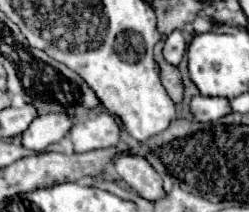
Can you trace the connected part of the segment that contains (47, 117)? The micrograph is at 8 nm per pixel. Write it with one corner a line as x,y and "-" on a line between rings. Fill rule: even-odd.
44,114
38,116
30,128
22,134
22,146
44,152
50,144
60,142
70,132
70,126
74,126
74,118
70,114

